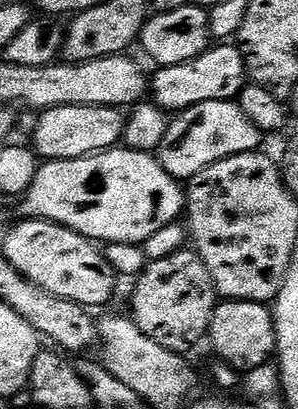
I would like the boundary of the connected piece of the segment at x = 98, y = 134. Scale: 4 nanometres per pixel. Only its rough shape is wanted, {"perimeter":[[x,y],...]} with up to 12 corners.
{"perimeter":[[123,109],[43,111],[30,139],[41,159],[86,158],[121,145]]}

